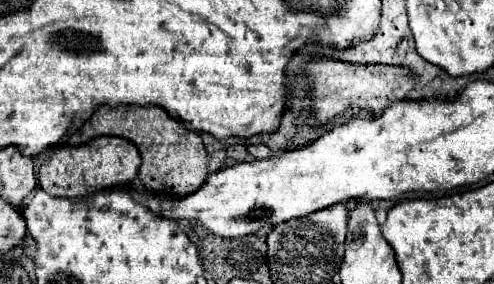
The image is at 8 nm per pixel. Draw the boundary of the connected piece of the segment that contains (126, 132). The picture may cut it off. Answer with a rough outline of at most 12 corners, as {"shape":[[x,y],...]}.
{"shape":[[100,106],[70,138],[120,136],[154,194],[182,198],[208,178],[200,134],[158,106]]}

